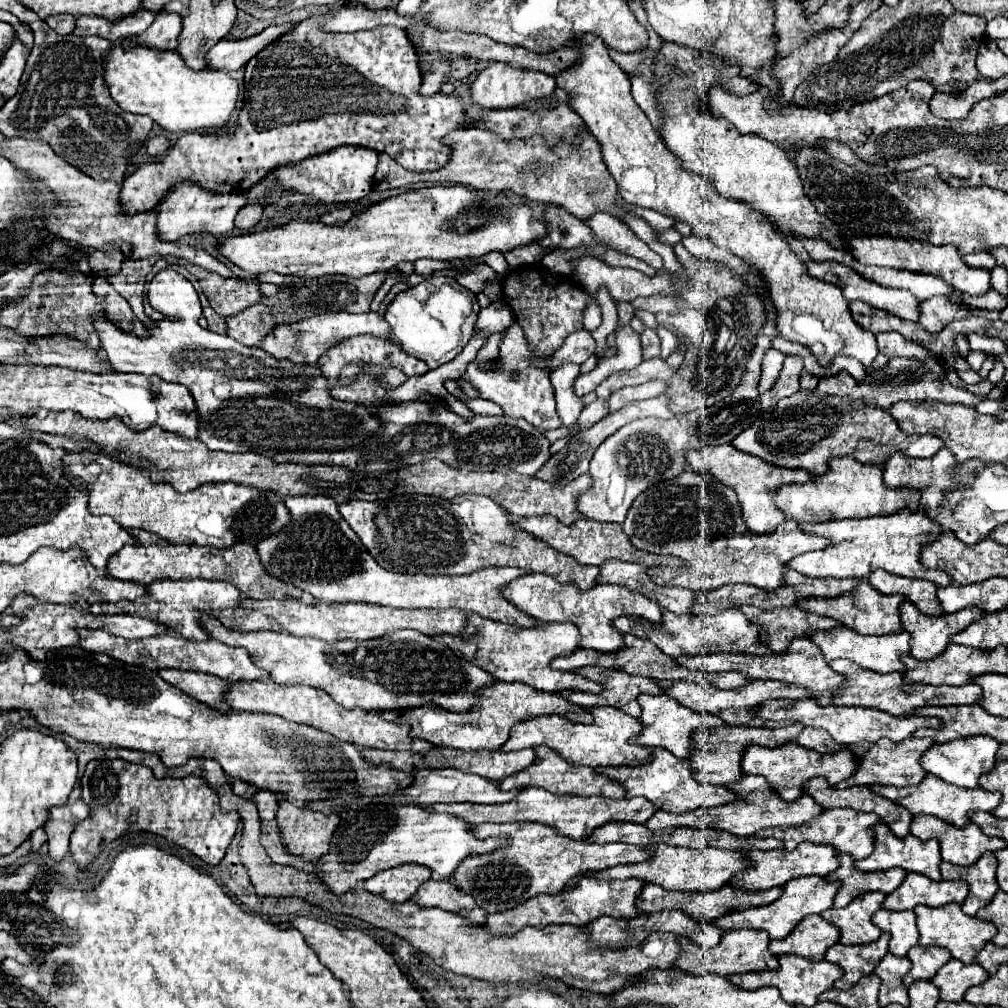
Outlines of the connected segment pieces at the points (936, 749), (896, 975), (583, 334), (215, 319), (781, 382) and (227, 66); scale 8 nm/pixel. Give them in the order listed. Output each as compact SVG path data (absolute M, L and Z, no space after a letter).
M969 736L961 740L951 740L949 744L935 744L929 752L925 752L921 764L925 764L927 772L943 778L949 784L961 788L979 788L979 778L983 774L989 774L997 764L997 748L999 742L991 736Z
M887 954L879 966L875 968L875 974L881 978L881 988L879 988L879 1004L901 1004L909 1006L909 996L907 988L903 986L905 974L911 970L911 960L909 958L897 958L893 954Z
M577 330L573 334L569 334L563 342L563 346L553 354L553 358L549 360L549 368L557 368L563 362L575 362L575 364L583 364L589 356L595 354L595 340L591 338L591 334L587 330Z
M197 286L195 290L199 292L201 304L203 304L203 316L207 318L207 328L213 330L213 332L217 332L217 334L225 334L225 332L227 332L227 330L225 330L225 318L221 318L221 316L217 316L217 312L213 312L213 308L209 306L209 302L207 302L207 298L203 296L203 292L201 292L199 286Z
M787 356L783 370L777 378L777 382L773 384L771 390L767 390L765 394L761 394L761 402L765 404L765 408L773 408L781 398L793 396L795 392L799 392L799 372L803 370L803 360L797 356Z
M293 24L283 26L269 26L261 34L245 38L245 40L221 40L217 42L207 54L205 62L209 70L225 70L235 72L241 66L245 66L259 50L263 50L269 42L273 42L279 34L289 32Z

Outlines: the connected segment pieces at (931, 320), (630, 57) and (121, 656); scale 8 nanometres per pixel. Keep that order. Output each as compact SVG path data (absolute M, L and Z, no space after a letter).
M933 296L929 300L923 300L919 304L919 324L929 332L929 334L937 334L941 332L941 328L945 324L949 324L951 320L961 320L967 316L987 316L989 320L997 320L999 312L987 312L987 310L973 310L969 312L967 308L963 308L961 304L953 304L949 298L945 296Z
M609 48L609 54L611 58L627 72L627 74L637 74L637 68L639 64L643 64L647 58L643 58L641 52L629 52L629 54L621 54L619 50L613 50Z
M81 630L81 648L89 650L89 652L103 652L111 658L117 658L125 664L133 664L133 666L145 666L149 670L157 668L177 668L177 670L197 670L197 672L205 672L211 676L217 676L221 680L227 680L229 684L241 682L241 680L269 680L271 674L257 668L247 650L245 648L233 648L233 646L225 646L223 642L217 640L207 640L207 642L193 642L187 640L183 636L177 636L173 632L167 632L165 636L153 636L153 638L145 638L145 640L127 640L127 638L119 638L113 636L105 630Z

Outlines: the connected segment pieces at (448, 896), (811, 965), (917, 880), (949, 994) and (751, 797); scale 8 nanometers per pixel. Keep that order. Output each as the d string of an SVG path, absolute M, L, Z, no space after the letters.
M427 880L417 890L419 906L437 906L459 916L465 916L473 924L485 924L487 912L481 910L469 892L459 890L451 880Z
M789 954L789 956L779 956L779 970L763 970L763 972L747 972L747 974L737 974L737 976L729 976L729 980L743 988L743 990L757 990L763 986L777 986L781 992L781 998L787 1004L803 1004L803 1006L813 1006L817 1004L817 996L829 988L833 988L835 980L839 980L843 976L843 968L821 960L821 962L813 962L813 960L805 960L801 956Z
M909 872L905 882L885 898L883 908L901 912L901 910L913 910L919 904L933 906L933 908L945 906L951 902L963 904L967 894L969 894L969 884L961 880L959 882L947 882L947 880L933 882L927 876L917 876Z
M949 960L931 982L941 990L941 1000L961 1002L971 986L979 986L987 978L989 974L977 962L961 964L959 960Z
M745 776L745 780L741 780L741 784L731 784L727 786L731 788L735 794L739 794L743 800L739 802L731 802L725 806L717 806L717 808L695 808L691 812L685 814L671 814L665 810L657 810L657 814L653 814L653 818L647 822L649 828L659 830L659 828L667 828L667 826L689 826L689 828L715 828L715 830L725 830L737 836L753 836L769 826L799 826L799 824L807 824L811 820L817 820L823 814L823 806L817 804L809 794L793 800L793 802L785 802L769 784L763 776Z

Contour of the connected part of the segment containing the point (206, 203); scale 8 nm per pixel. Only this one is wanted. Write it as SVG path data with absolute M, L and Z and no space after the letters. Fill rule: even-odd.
M185 180L173 186L165 194L161 202L161 216L157 218L157 230L161 232L161 238L169 242L175 242L181 236L193 234L193 232L207 232L213 236L223 236L223 234L229 234L235 226L241 230L247 230L247 228L253 228L261 220L263 206L259 202L253 202L247 206L245 204L247 204L247 198L243 194L215 194L215 192L201 188L195 182ZM233 220L235 220L235 226L233 226Z

